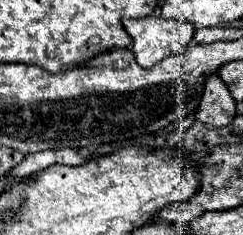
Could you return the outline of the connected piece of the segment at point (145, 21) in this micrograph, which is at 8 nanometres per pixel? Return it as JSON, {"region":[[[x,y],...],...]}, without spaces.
{"region":[[[165,17],[125,19],[123,27],[133,39],[133,53],[141,67],[153,67],[169,55],[183,53],[195,33],[195,27],[187,21]]]}

